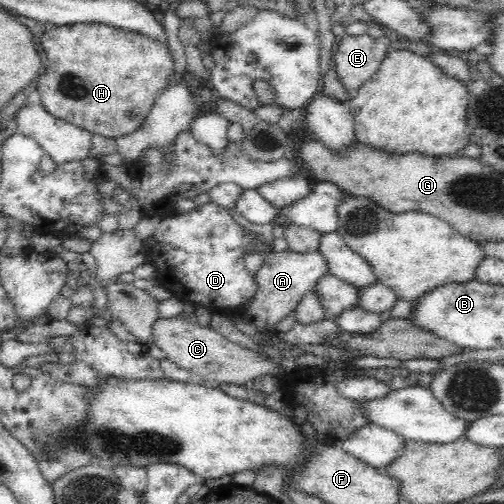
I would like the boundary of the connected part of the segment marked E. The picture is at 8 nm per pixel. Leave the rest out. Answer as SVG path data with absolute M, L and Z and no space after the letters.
M366 33L361 36L346 35L337 46L335 67L337 80L351 96L366 82L389 51L390 40L384 35L378 40Z

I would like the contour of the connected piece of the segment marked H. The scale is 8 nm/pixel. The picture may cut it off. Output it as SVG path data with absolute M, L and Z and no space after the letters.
M102 22L56 26L42 36L42 48L46 51L46 68L44 74L37 76L36 84L32 84L40 92L41 104L52 116L106 138L114 139L138 129L156 98L170 83L170 76L175 74L172 54L163 42L141 32L124 32Z

